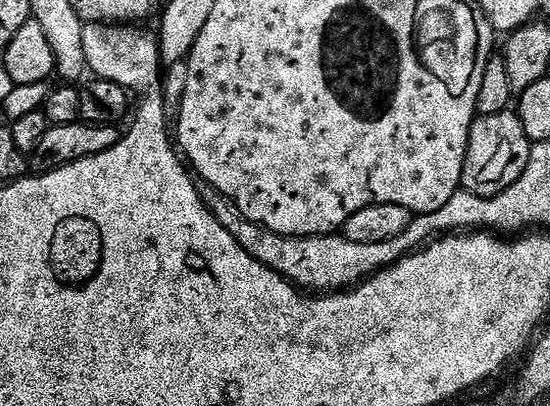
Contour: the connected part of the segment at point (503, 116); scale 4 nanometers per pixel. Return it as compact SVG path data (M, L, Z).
M506 109L494 116L482 114L473 118L462 168L461 187L480 198L493 198L498 192L510 188L510 184L514 184L514 180L526 172L532 148L533 143L529 142L522 128L519 113Z

